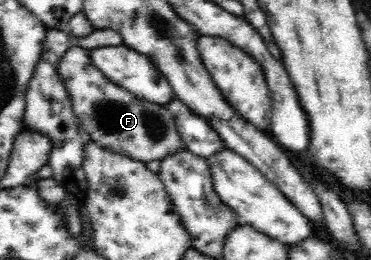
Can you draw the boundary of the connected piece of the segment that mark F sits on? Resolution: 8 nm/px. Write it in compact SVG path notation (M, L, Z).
M74 46L68 48L58 62L56 73L64 81L66 95L72 103L72 113L87 140L143 163L162 160L164 156L170 156L172 152L182 148L182 139L176 130L174 117L170 111L166 111L166 106L139 99L108 80L94 66L88 49Z

